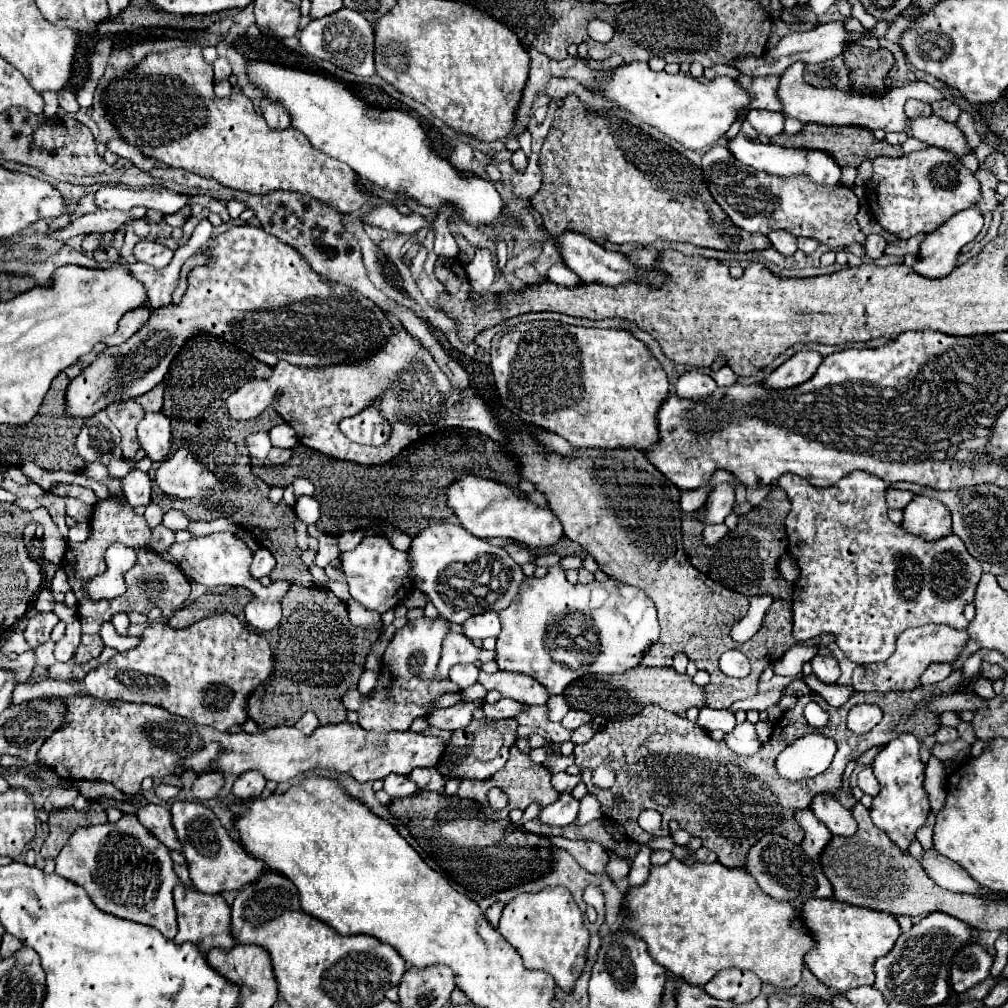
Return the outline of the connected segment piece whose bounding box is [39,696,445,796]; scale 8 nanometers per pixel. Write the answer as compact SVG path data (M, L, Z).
M73 696L65 698L69 712L67 712L67 726L57 730L55 736L51 736L39 750L39 760L47 764L59 778L63 780L103 780L113 784L125 794L139 794L143 778L165 778L175 772L177 762L183 762L185 768L193 768L195 772L201 772L207 766L213 766L213 770L223 770L229 774L243 774L247 770L259 770L267 780L275 782L287 782L299 772L309 772L315 768L323 770L335 770L341 774L353 776L357 782L369 782L369 780L383 780L389 774L405 774L419 767L436 767L443 756L445 742L435 736L423 736L415 732L387 732L387 734L375 734L369 730L363 730L359 724L331 724L331 726L319 726L309 736L299 732L297 728L269 728L269 730L257 730L255 734L227 734L217 732L215 728L207 728L201 724L195 724L193 720L187 720L183 716L173 716L163 708L149 706L149 704L127 704L127 702L99 702L89 696Z

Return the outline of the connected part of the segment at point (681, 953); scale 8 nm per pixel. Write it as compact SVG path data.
M677 858L665 866L651 866L649 878L641 886L633 886L625 894L623 930L631 932L647 944L649 954L659 960L673 976L693 984L705 986L717 972L725 968L739 968L755 972L761 982L769 982L777 988L793 988L803 970L803 956L811 948L811 936L805 926L793 922L797 908L789 902L779 902L767 896L755 882L755 878L743 868L725 868L723 864L685 866Z

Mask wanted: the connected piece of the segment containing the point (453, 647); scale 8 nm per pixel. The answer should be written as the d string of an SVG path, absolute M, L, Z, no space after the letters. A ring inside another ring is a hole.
M449 632L443 640L443 654L439 662L439 672L443 676L449 674L451 666L461 662L489 662L493 660L493 652L485 648L477 648L471 640L461 636L459 632Z

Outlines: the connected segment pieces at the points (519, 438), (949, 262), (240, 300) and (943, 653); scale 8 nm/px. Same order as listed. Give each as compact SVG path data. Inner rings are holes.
M499 398L493 402L487 400L487 404L507 436L503 450L519 464L521 478L529 480L545 494L549 508L565 528L565 536L591 554L609 578L641 588L655 602L661 638L651 650L647 650L641 664L671 666L675 654L685 654L695 662L697 670L707 670L711 674L711 682L703 686L707 708L729 708L737 700L755 696L759 692L759 674L795 644L795 638L791 636L791 602L773 600L761 630L747 644L731 644L729 630L733 622L747 614L747 596L715 584L687 562L681 546L681 492L645 458L641 450L579 448L573 456L563 456L543 446L523 420L513 418L505 410ZM629 522L637 522L637 526L631 526ZM647 546L655 546L655 552L659 552L649 552ZM729 648L741 650L749 658L749 678L729 678L719 670L719 656Z
M971 206L955 216L951 216L951 220L947 220L943 226L939 226L937 230L929 232L921 244L919 244L919 252L917 254L905 254L903 256L903 264L913 268L917 274L927 276L927 278L943 278L947 276L955 266L957 266L957 256L961 252L961 248L965 244L969 244L983 228L983 214L977 206Z
M233 226L231 230L209 240L207 254L209 262L189 272L189 286L179 304L167 304L151 310L151 320L147 320L147 324L139 328L135 336L131 336L119 348L105 348L101 354L97 354L91 366L83 368L83 372L71 380L67 388L67 412L71 416L89 418L107 408L111 402L137 398L155 388L165 378L171 360L177 356L181 346L195 336L195 332L219 336L221 340L243 348L243 352L249 352L267 366L275 366L279 360L295 366L329 366L351 362L381 348L385 338L391 334L389 320L383 316L383 312L375 314L375 304L371 300L359 296L359 292L345 288L343 284L321 278L295 248L263 232L263 228Z
M931 624L905 630L897 640L897 650L887 662L871 664L871 666L857 666L853 672L853 688L859 692L891 692L891 690L911 690L919 686L919 676L925 672L929 664L953 664L963 646L967 644L969 634L967 630L957 630L945 624Z

